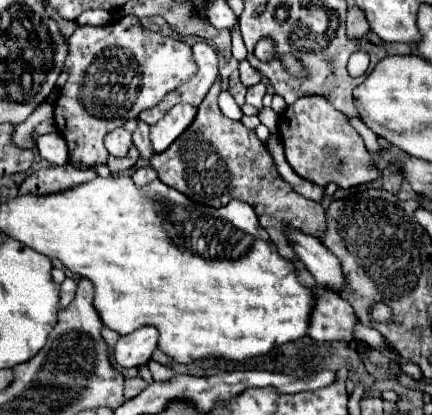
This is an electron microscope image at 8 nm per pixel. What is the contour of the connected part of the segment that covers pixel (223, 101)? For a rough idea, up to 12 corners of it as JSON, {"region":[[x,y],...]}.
{"region":[[228,91],[218,97],[220,109],[232,117],[242,119],[242,111]]}

